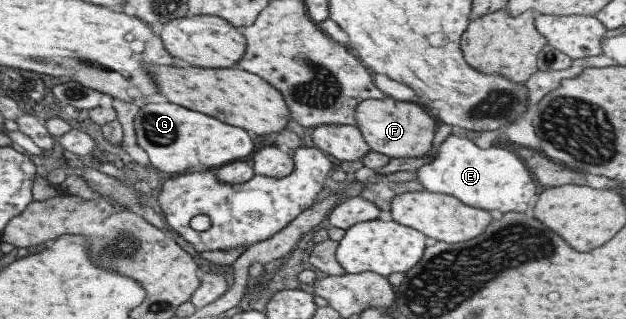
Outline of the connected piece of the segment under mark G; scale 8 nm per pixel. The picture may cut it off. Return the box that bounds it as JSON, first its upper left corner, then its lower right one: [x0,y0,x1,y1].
[133,102,253,173]

